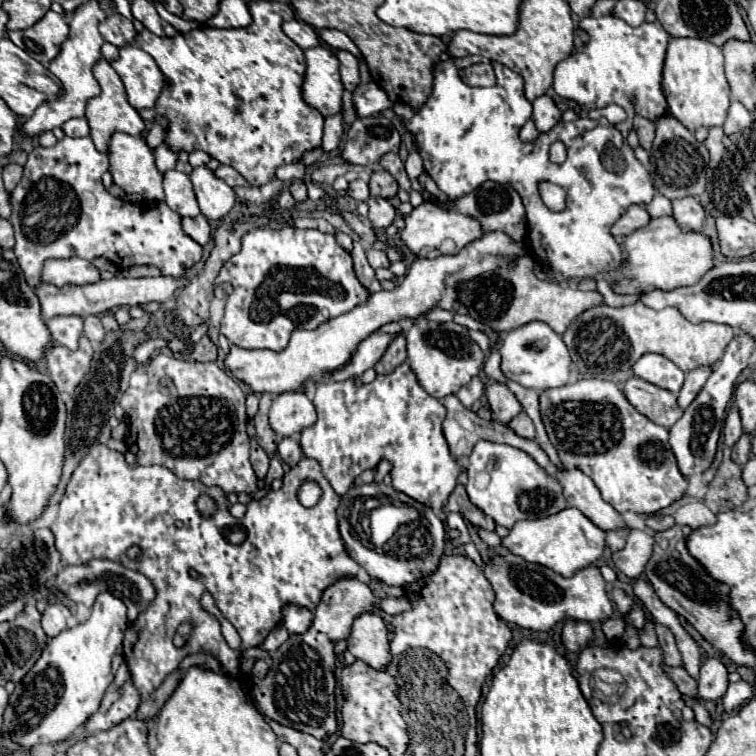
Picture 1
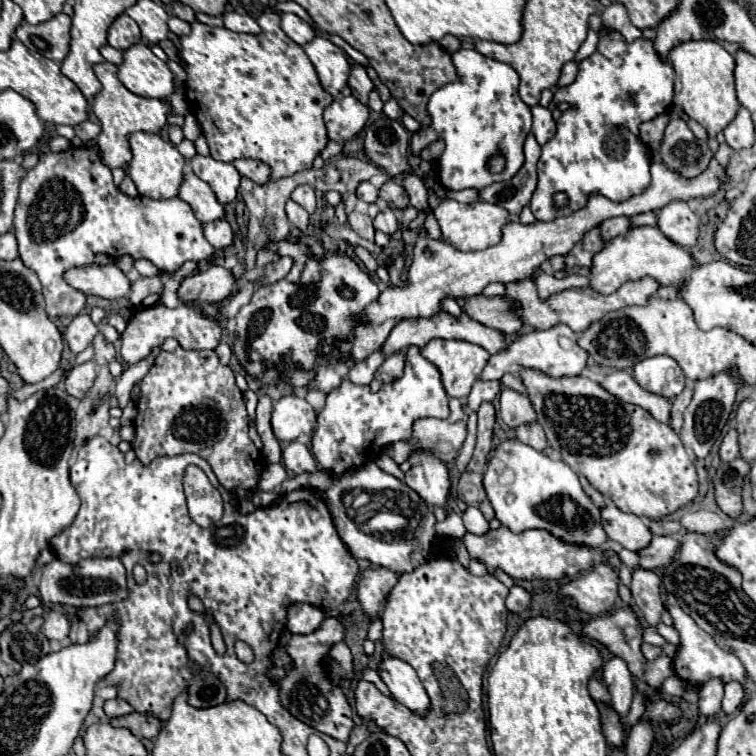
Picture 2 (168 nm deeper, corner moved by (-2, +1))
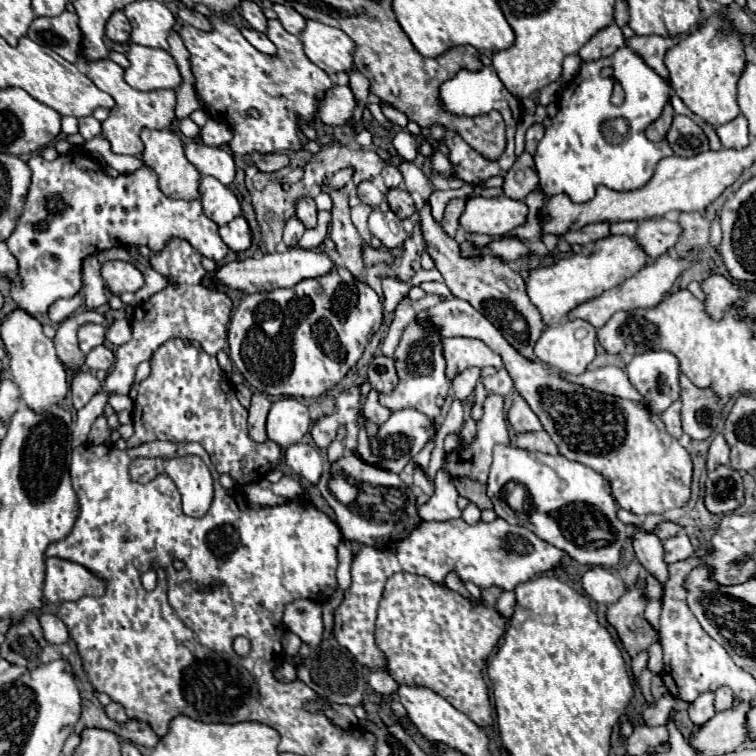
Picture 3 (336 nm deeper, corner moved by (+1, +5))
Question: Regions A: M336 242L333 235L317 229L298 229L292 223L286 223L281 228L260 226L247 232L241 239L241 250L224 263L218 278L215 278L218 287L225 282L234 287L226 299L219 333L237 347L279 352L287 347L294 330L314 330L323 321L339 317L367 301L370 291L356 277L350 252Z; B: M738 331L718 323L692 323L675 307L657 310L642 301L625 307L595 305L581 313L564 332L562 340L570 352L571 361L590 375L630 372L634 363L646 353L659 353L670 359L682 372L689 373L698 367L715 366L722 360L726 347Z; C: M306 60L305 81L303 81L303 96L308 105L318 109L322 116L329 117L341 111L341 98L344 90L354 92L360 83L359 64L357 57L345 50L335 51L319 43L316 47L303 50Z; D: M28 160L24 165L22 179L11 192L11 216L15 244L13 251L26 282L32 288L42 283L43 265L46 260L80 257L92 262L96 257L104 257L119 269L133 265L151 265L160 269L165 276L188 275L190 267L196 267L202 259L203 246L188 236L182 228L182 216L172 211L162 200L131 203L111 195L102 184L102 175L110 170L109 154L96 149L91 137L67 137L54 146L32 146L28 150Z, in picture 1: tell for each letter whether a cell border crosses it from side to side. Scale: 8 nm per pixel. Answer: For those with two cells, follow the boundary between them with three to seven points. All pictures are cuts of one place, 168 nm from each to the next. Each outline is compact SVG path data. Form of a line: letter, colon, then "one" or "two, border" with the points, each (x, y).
A: one
B: one
C: two, border (336, 52), (335, 56), (338, 61), (340, 80), (344, 89)
D: one

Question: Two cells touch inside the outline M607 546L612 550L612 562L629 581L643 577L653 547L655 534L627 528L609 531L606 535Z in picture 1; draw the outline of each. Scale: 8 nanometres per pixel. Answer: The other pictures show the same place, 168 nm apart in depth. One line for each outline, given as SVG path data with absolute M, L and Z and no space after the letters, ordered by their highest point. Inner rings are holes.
M622 528L607 532L606 543L613 554L622 550L623 546L626 545L627 530L627 528Z
M637 529L627 530L626 545L622 550L612 554L612 562L615 567L629 581L643 577L653 547L655 545L655 534L646 533Z

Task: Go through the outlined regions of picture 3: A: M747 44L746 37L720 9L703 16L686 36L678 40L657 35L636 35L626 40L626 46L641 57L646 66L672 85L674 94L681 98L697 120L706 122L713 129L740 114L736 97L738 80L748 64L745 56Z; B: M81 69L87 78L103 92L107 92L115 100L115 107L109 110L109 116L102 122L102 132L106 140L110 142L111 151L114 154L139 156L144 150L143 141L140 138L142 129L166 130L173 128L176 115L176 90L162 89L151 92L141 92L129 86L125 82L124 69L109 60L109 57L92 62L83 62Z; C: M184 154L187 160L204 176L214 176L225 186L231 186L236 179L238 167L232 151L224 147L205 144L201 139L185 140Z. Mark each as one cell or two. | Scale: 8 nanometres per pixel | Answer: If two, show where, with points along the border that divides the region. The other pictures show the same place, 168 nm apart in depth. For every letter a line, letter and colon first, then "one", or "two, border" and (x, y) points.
A: two, border (677, 40), (663, 57), (664, 66), (669, 74), (671, 84)
B: one
C: one

